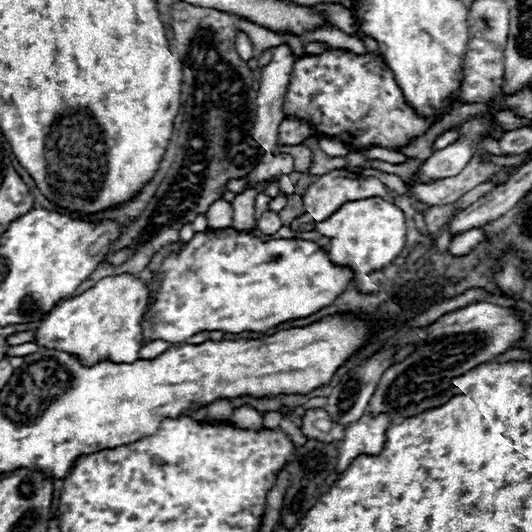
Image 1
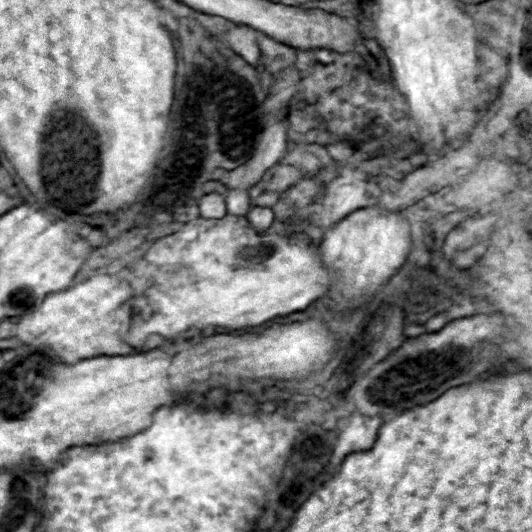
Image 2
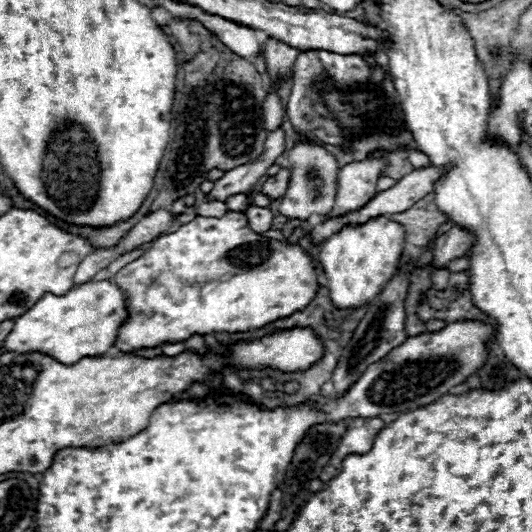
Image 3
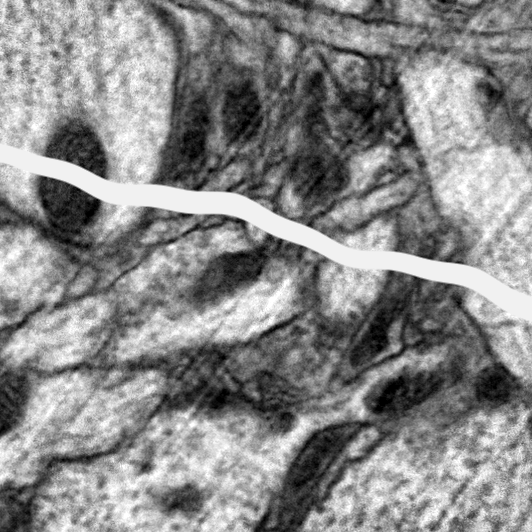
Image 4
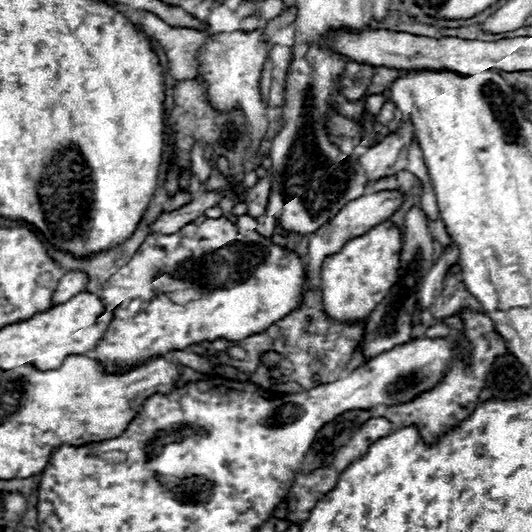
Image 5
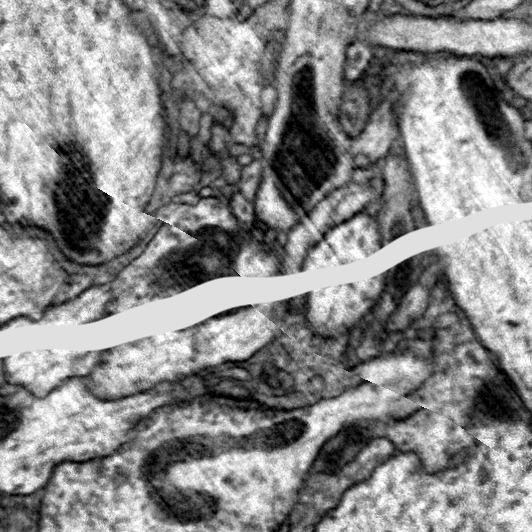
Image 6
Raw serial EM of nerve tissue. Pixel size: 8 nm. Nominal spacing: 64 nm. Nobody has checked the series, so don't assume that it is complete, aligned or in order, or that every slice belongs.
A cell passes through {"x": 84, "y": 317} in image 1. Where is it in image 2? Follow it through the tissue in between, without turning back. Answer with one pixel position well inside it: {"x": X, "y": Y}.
{"x": 89, "y": 320}

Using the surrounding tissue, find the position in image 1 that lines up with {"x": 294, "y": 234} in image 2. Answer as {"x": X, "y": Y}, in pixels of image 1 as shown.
{"x": 301, "y": 241}

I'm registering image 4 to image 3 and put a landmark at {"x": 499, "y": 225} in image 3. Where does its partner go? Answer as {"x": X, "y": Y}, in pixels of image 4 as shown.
{"x": 500, "y": 219}

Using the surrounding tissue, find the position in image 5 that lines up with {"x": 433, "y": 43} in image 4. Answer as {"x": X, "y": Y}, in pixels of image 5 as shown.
{"x": 424, "y": 51}

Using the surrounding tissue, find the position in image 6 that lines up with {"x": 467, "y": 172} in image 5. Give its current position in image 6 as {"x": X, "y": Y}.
{"x": 449, "y": 163}

